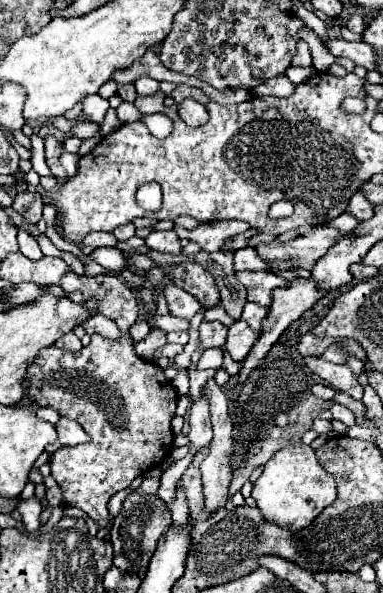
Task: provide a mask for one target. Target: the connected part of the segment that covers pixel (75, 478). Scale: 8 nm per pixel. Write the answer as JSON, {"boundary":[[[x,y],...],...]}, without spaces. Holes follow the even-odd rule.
{"boundary":[[[67,270],[59,286],[77,304],[97,298],[99,314],[111,318],[123,334],[117,342],[95,334],[81,352],[65,352],[55,346],[43,348],[37,362],[29,366],[25,384],[27,396],[37,406],[53,406],[61,416],[77,420],[91,436],[87,444],[59,448],[49,464],[51,476],[63,494],[61,506],[83,510],[101,530],[111,526],[113,520],[107,510],[111,496],[128,488],[135,478],[159,466],[171,454],[171,420],[179,396],[159,366],[135,354],[129,326],[137,320],[137,298],[119,276],[99,274],[89,278]],[[41,358],[47,358],[47,362]]]}

